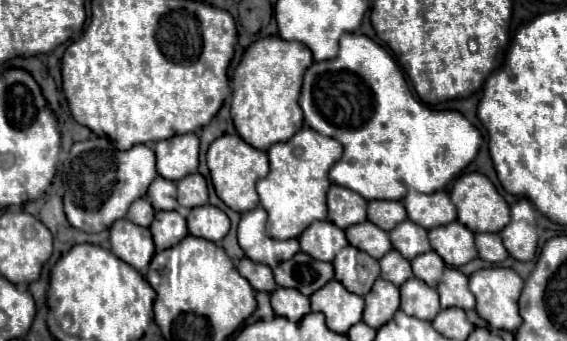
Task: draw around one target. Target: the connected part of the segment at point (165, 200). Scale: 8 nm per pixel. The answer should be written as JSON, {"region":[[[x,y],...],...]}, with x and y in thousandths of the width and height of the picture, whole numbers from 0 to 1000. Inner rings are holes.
{"region":[[[275,519],[257,566],[257,584],[275,607],[275,619],[307,619],[317,613],[310,595],[310,537],[289,519]]]}

